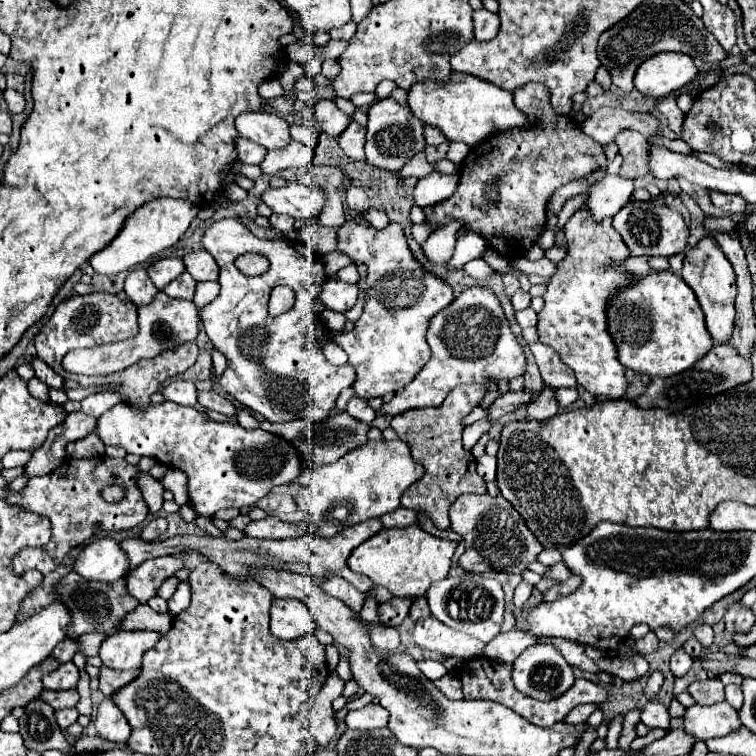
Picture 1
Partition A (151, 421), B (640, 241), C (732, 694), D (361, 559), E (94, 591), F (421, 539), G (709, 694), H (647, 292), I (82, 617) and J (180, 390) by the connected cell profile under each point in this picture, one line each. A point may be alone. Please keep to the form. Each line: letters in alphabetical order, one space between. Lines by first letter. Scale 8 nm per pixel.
A
B
C
D F
E I
G
H
J

